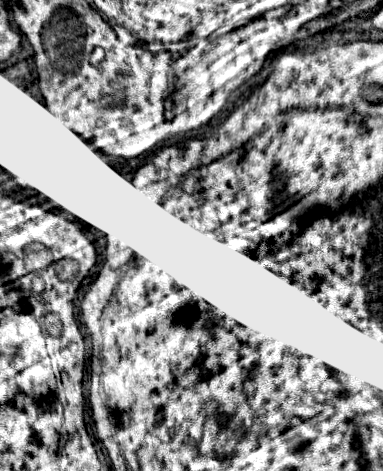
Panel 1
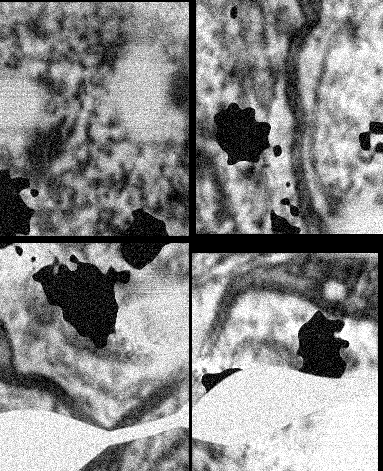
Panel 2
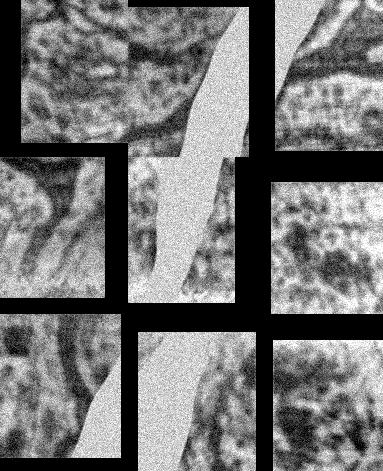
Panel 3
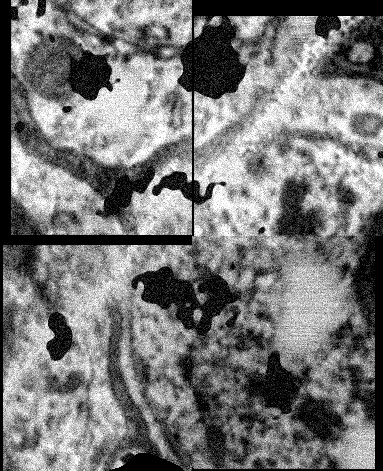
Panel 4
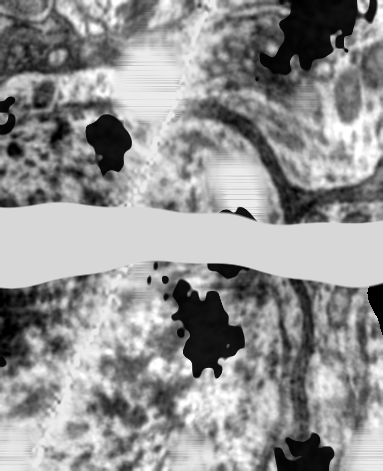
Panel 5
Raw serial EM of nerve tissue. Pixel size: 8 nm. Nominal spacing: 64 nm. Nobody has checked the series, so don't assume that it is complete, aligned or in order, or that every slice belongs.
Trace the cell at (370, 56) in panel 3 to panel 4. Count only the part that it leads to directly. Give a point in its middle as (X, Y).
(362, 52)

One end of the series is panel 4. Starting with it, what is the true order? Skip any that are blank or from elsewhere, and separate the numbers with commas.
4, 1, 3, 2, 5

